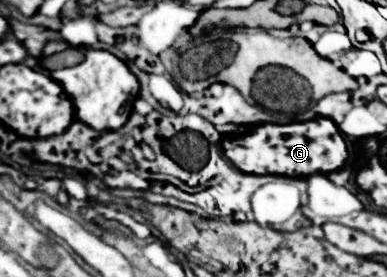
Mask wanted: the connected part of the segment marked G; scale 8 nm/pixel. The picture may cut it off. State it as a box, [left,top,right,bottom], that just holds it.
[220,117,348,177]

